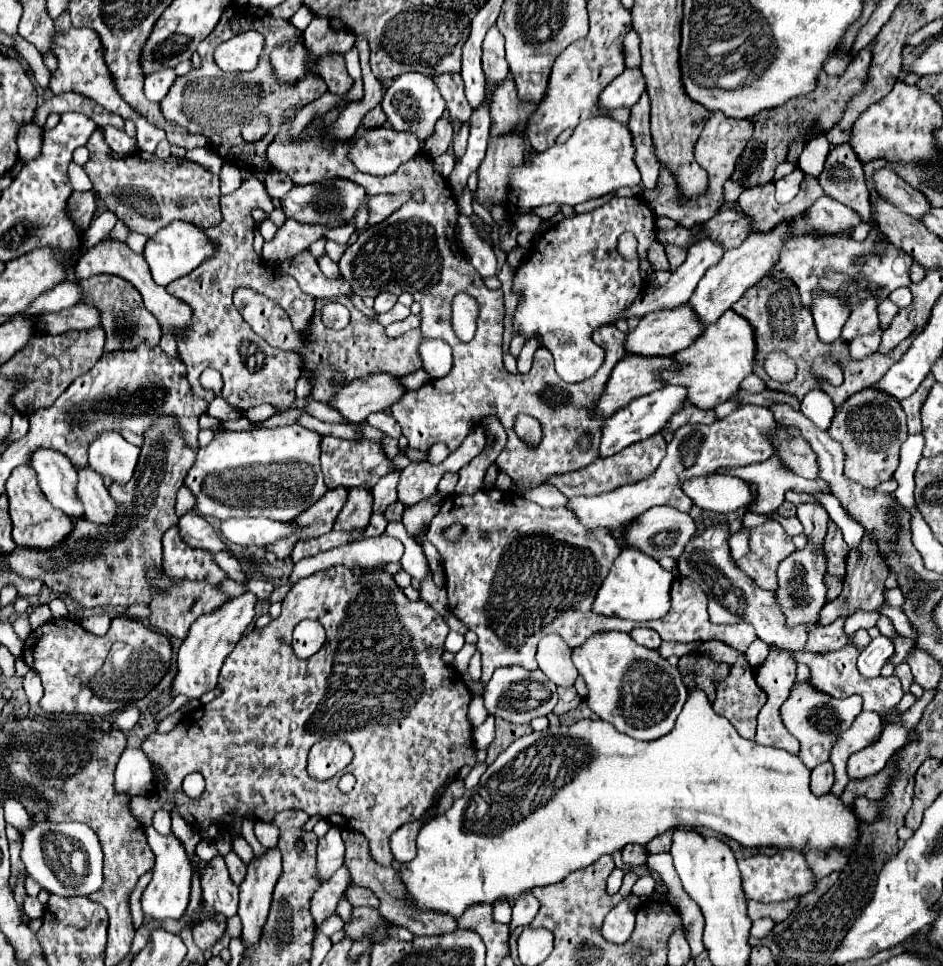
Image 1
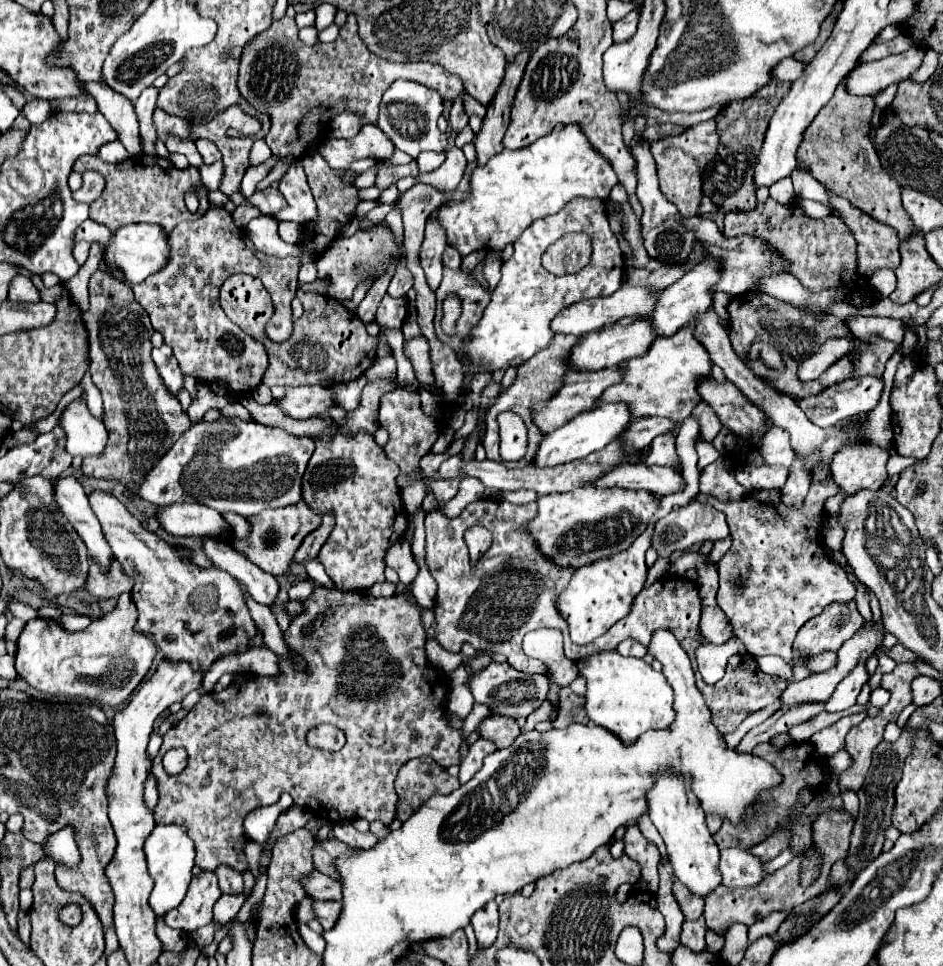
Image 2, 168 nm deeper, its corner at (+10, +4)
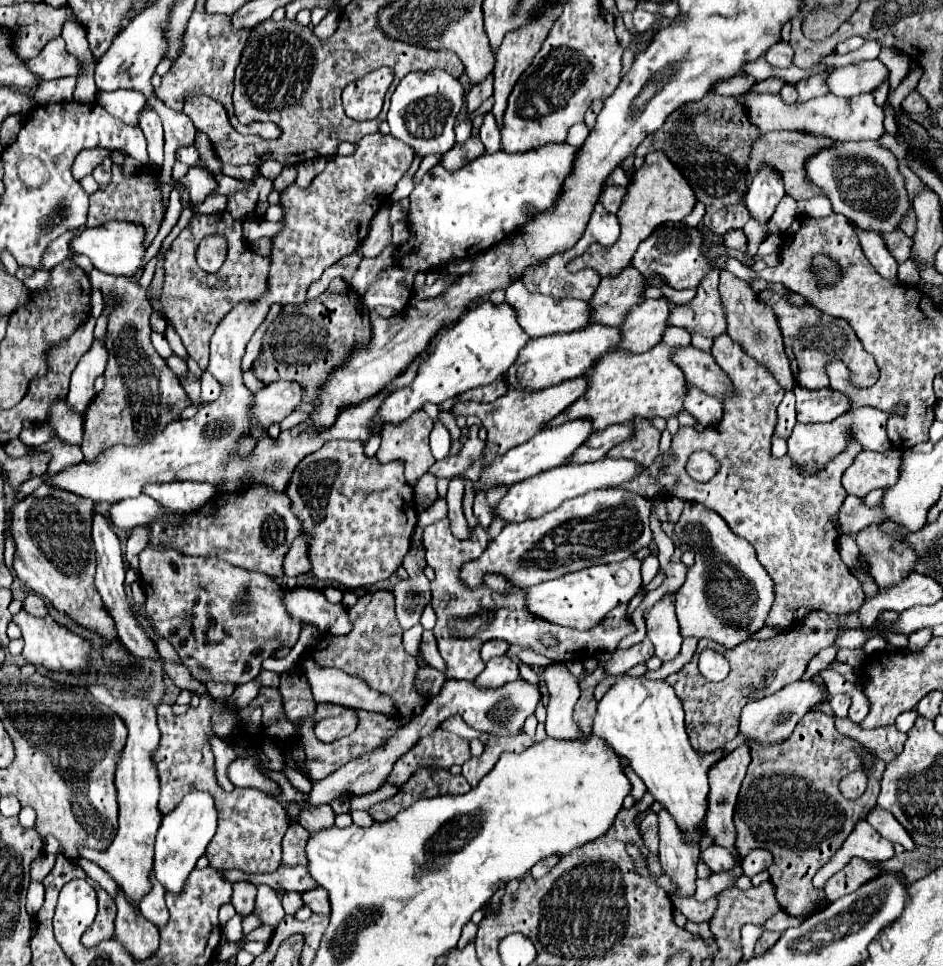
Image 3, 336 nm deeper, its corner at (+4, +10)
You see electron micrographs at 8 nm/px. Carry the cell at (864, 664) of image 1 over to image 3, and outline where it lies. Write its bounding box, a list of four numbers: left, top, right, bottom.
[829,694,851,716]

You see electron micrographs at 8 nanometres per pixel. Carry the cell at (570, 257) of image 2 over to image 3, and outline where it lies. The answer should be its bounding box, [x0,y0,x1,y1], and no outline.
[567,152,697,276]

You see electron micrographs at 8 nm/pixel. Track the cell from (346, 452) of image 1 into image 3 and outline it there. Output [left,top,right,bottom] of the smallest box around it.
[287,440,417,590]

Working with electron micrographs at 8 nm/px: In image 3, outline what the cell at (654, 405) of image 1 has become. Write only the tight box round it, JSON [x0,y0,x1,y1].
[481,418,595,488]

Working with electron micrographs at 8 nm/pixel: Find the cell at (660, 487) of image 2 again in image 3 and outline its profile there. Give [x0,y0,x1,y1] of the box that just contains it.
[495,458,643,522]

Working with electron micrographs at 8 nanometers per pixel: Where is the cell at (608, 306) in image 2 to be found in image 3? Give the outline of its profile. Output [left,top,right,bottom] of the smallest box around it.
[505,278,591,336]

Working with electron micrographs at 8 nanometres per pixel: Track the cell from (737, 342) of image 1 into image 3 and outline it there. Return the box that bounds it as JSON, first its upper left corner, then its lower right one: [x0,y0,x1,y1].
[547,326,691,430]

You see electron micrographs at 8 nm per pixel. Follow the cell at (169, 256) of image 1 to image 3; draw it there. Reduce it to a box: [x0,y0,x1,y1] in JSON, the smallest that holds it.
[71,220,145,276]

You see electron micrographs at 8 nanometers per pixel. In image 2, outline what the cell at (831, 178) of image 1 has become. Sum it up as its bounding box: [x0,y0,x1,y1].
[831,196,899,276]

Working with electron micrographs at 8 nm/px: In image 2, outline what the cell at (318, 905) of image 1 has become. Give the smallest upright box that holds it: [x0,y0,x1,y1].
[297,898,315,922]

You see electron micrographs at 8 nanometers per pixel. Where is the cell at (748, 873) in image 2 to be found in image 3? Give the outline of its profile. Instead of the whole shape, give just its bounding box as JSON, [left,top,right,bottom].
[701,846,739,872]

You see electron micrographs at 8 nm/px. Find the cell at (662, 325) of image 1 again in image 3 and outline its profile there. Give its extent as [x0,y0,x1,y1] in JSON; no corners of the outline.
[505,324,623,390]

